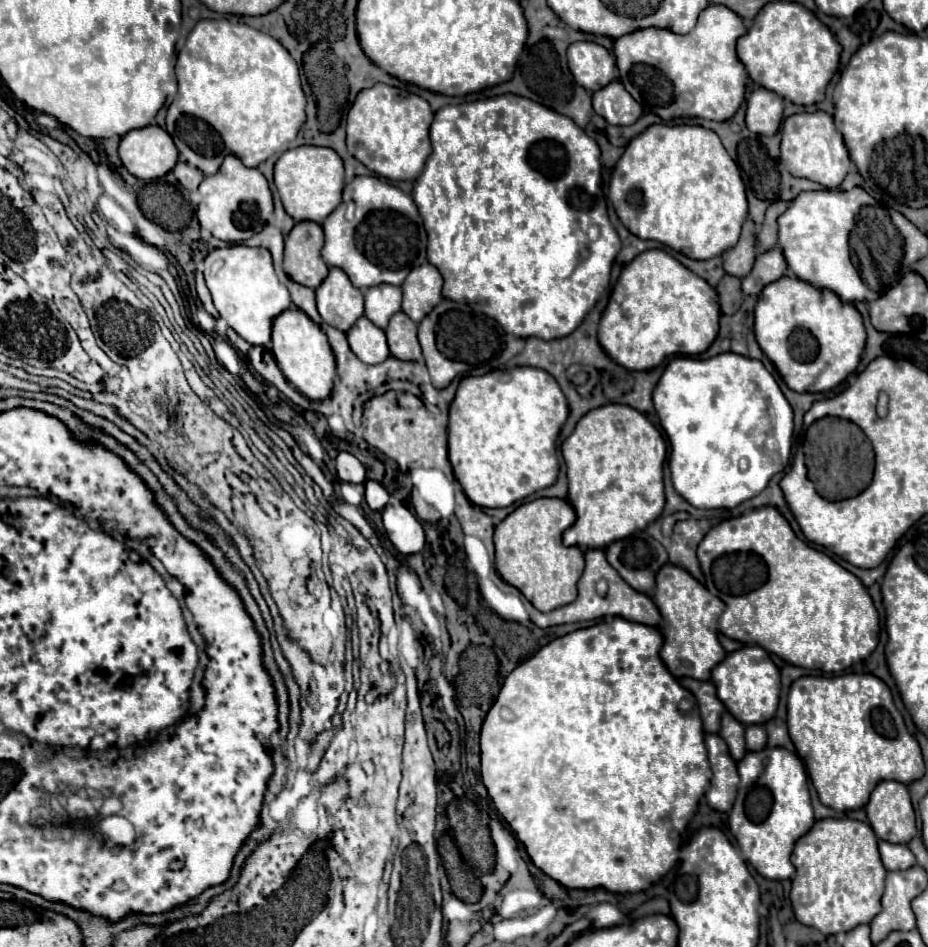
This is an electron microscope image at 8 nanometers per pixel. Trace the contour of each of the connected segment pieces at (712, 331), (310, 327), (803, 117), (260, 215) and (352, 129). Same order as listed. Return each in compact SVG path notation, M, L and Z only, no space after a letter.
M649 249L637 255L621 271L617 285L613 287L613 293L609 297L609 305L601 315L599 343L619 365L631 371L647 371L657 367L669 355L699 355L707 351L707 347L717 337L719 317L721 309L717 303L717 293L705 279L689 271L667 251Z
M297 307L285 309L273 319L273 333L271 333L273 355L283 371L283 375L307 397L307 399L325 399L331 393L333 379L335 379L335 357L329 347L327 335L315 325L303 311Z
M825 111L817 113L797 113L785 119L781 129L781 163L787 161L787 171L811 181L821 183L823 187L837 187L845 179L851 167L847 147L841 133L837 131L833 117Z
M227 155L219 171L203 179L199 193L203 195L203 201L197 207L197 219L200 237L206 242L212 236L227 243L241 243L259 233L273 215L273 197L267 179L259 169L245 167L235 155Z
M377 83L359 91L347 113L347 149L369 171L391 181L415 181L431 153L429 125L433 111L419 95Z

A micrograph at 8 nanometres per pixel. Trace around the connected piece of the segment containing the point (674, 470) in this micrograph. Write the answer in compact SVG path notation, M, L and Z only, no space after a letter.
M733 351L715 355L711 359L677 357L665 367L653 391L653 403L661 427L671 443L671 481L675 491L693 507L733 509L739 503L759 495L767 487L769 479L783 471L789 463L793 411L777 381L759 359L737 355Z

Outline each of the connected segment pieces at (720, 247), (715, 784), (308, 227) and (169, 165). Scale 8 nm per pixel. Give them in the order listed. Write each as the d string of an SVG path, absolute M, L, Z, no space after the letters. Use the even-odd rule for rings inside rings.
M651 125L647 127L643 133L639 133L635 139L631 139L631 143L627 145L625 153L621 155L621 159L617 161L615 169L613 169L613 175L611 175L611 185L609 185L609 199L613 203L613 209L617 213L617 217L621 219L621 223L633 233L637 235L639 239L653 239L653 241L659 241L691 259L711 259L711 257L717 257L721 255L725 249L733 247L737 241L739 241L739 235L741 235L741 225L747 217L747 195L745 195L745 185L743 185L743 179L741 179L741 173L739 173L739 167L735 165L735 161L729 157L727 149L723 147L719 135L711 129L705 129L705 127L699 127L699 125Z
M707 733L705 745L707 745L707 753L709 753L711 771L713 771L711 787L705 793L705 799L711 809L729 811L735 801L735 791L739 785L737 763L729 755L727 743L723 743L723 739L717 733Z
M313 221L297 223L285 237L283 269L297 283L315 289L327 277L327 265L321 257L323 229Z
M157 125L129 131L119 143L119 157L125 169L143 181L169 173L177 163L177 155L173 139Z

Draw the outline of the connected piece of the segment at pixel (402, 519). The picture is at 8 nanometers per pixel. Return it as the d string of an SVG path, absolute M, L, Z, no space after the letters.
M389 502L383 509L383 525L391 543L403 555L419 553L426 545L426 537L421 523L401 502Z

